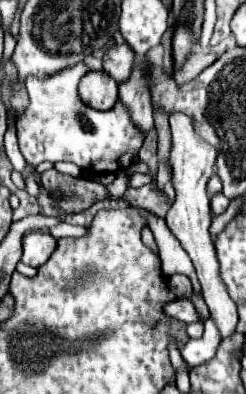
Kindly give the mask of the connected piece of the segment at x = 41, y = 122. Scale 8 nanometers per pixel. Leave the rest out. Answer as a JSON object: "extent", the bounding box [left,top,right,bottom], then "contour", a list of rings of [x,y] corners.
{"extent":[17,63,145,173],"contour":[[[79,63],[71,69],[63,69],[63,73],[55,73],[55,77],[27,77],[25,87],[31,103],[17,121],[17,139],[29,165],[37,167],[43,161],[71,161],[85,173],[115,173],[135,163],[145,135],[139,133],[127,107],[120,100],[109,111],[97,111],[81,105],[77,85],[87,71],[89,67]]]}

